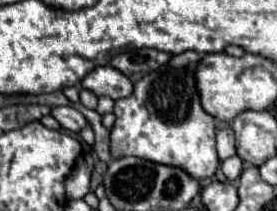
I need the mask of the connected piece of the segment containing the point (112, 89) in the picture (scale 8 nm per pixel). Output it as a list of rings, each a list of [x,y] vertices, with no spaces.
[[[103,65],[87,73],[81,81],[81,87],[93,91],[99,97],[107,95],[111,99],[123,99],[133,91],[131,79],[127,79],[127,75],[123,75],[119,69],[111,65]]]

